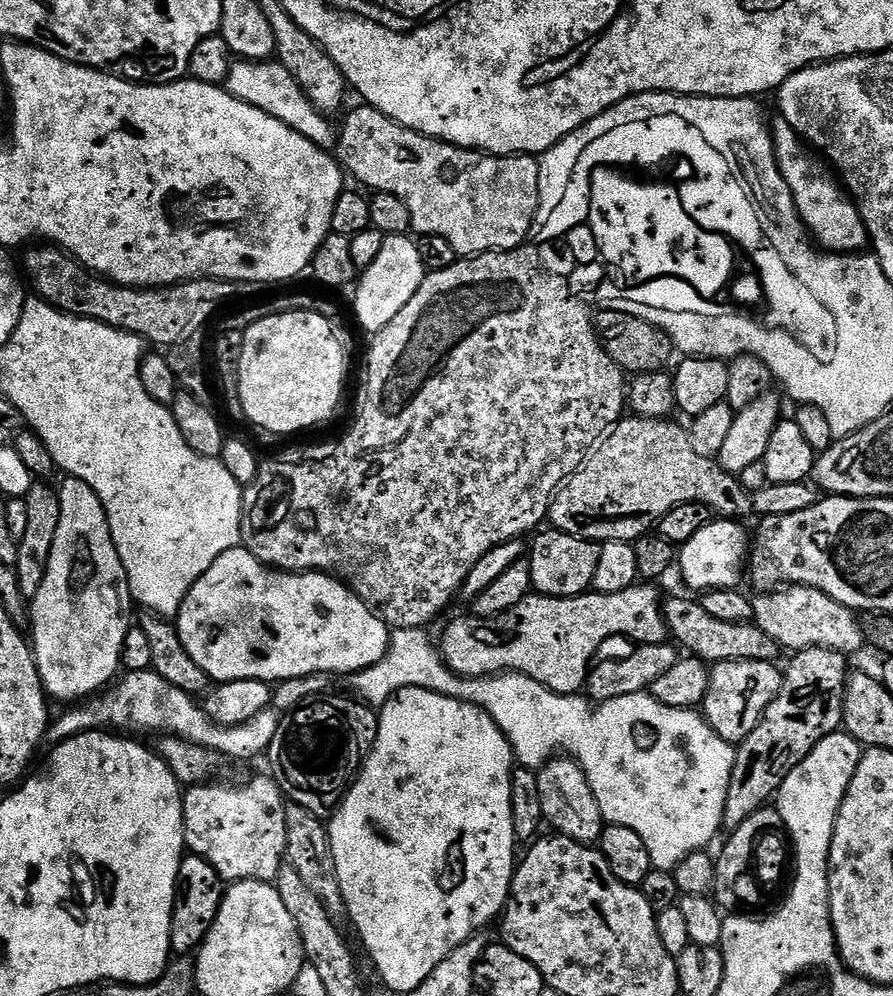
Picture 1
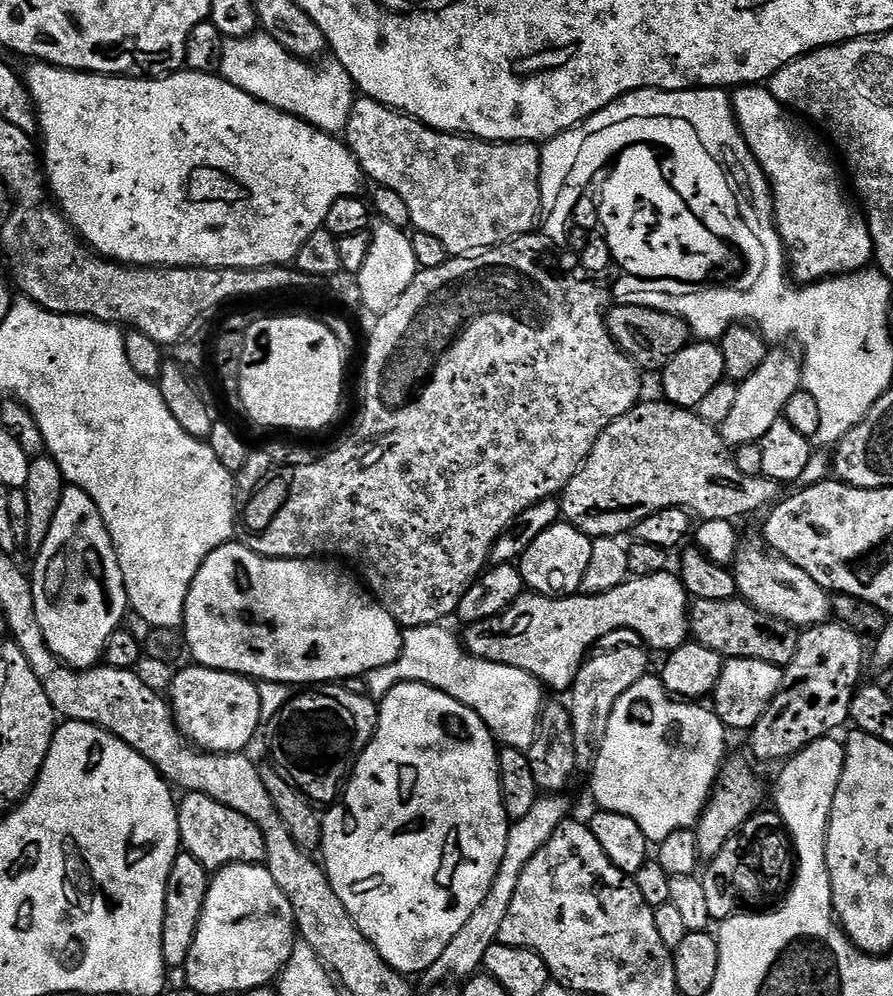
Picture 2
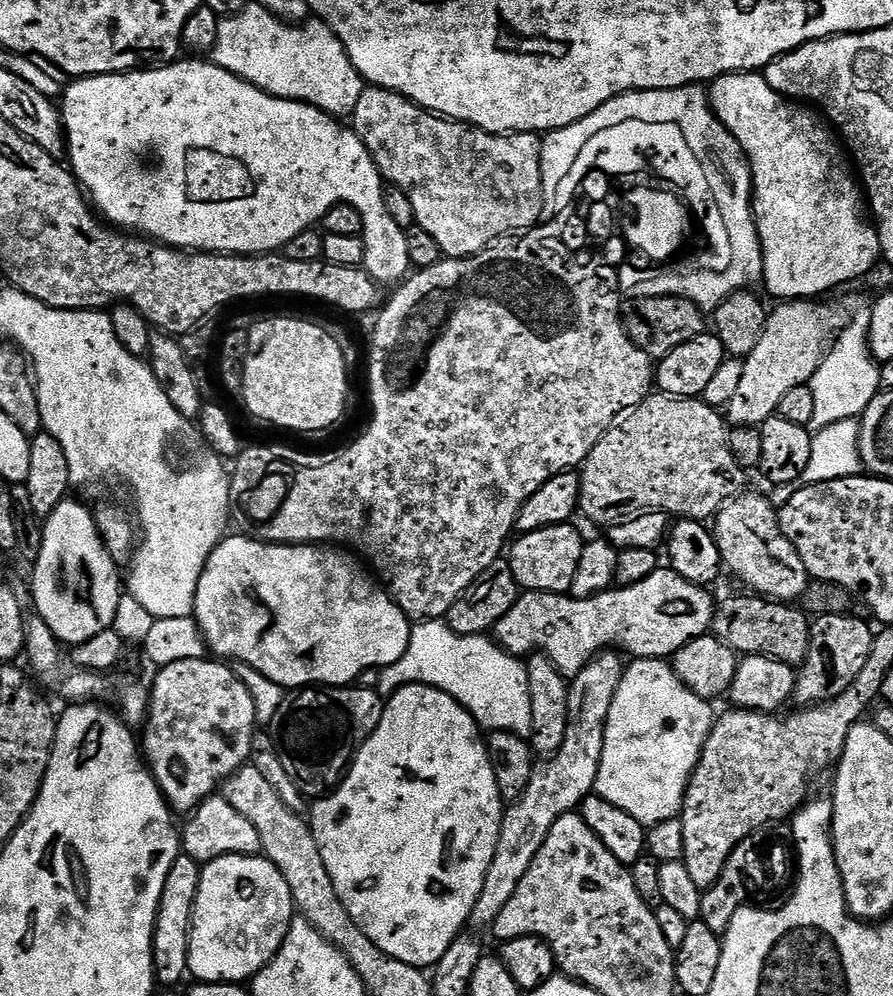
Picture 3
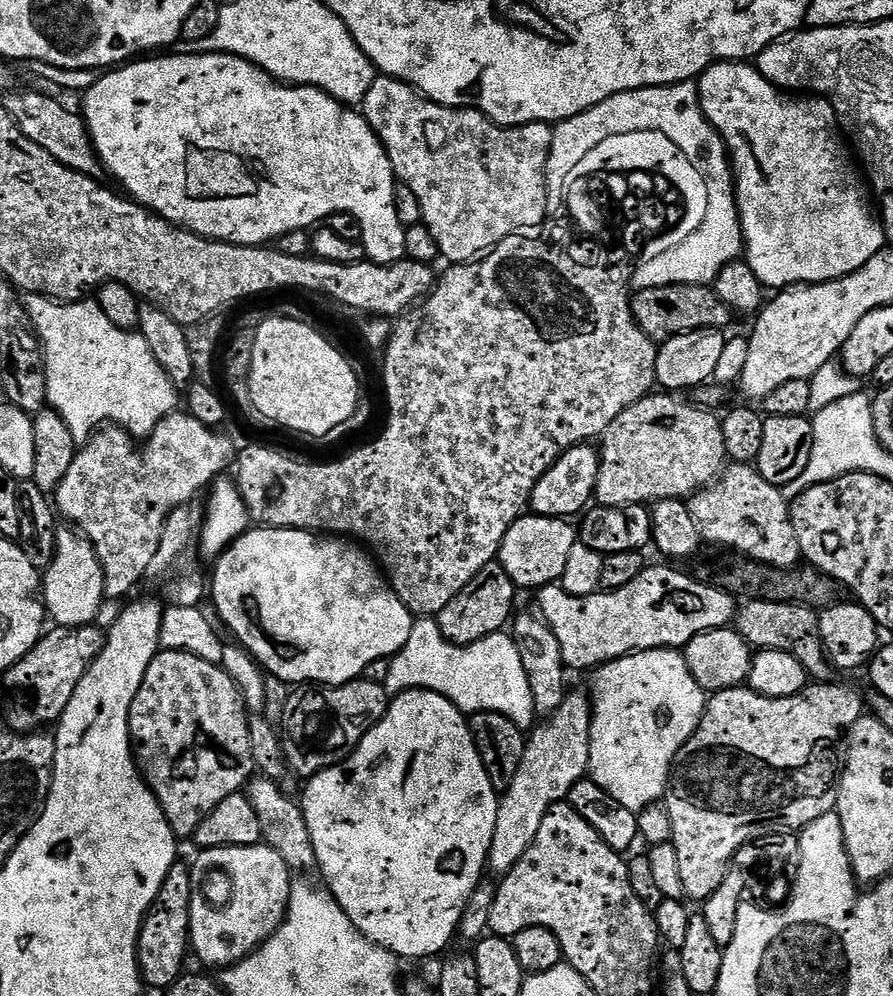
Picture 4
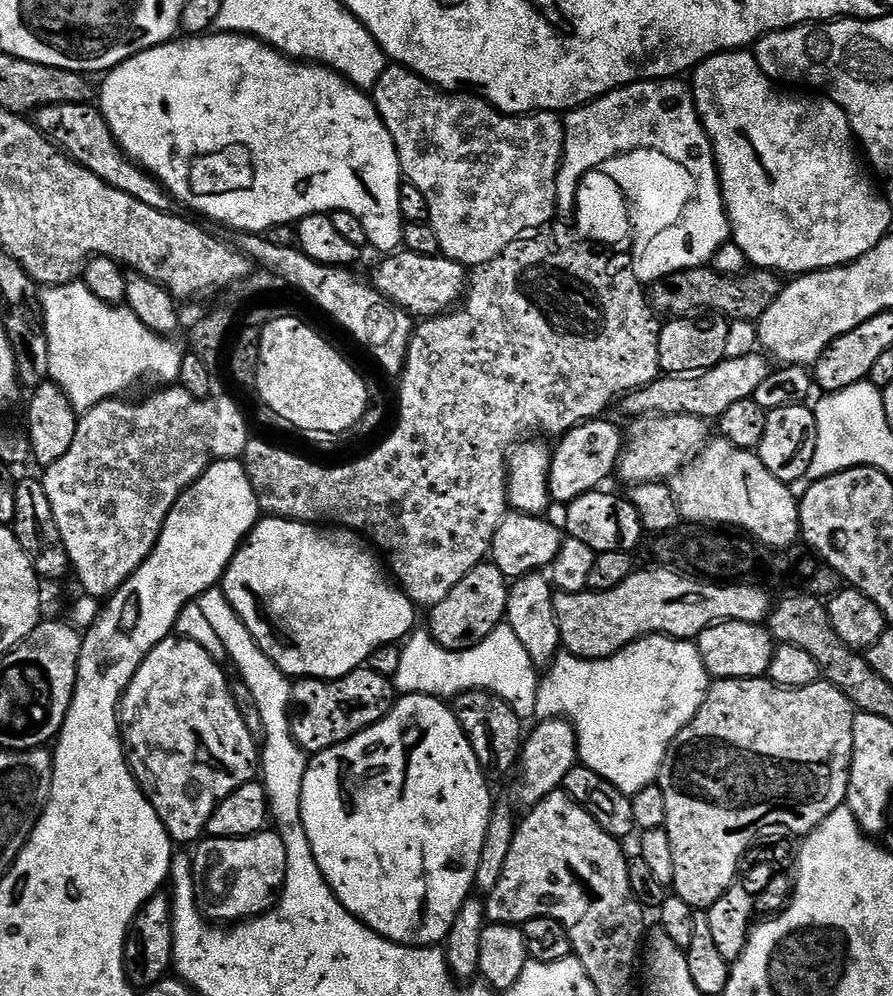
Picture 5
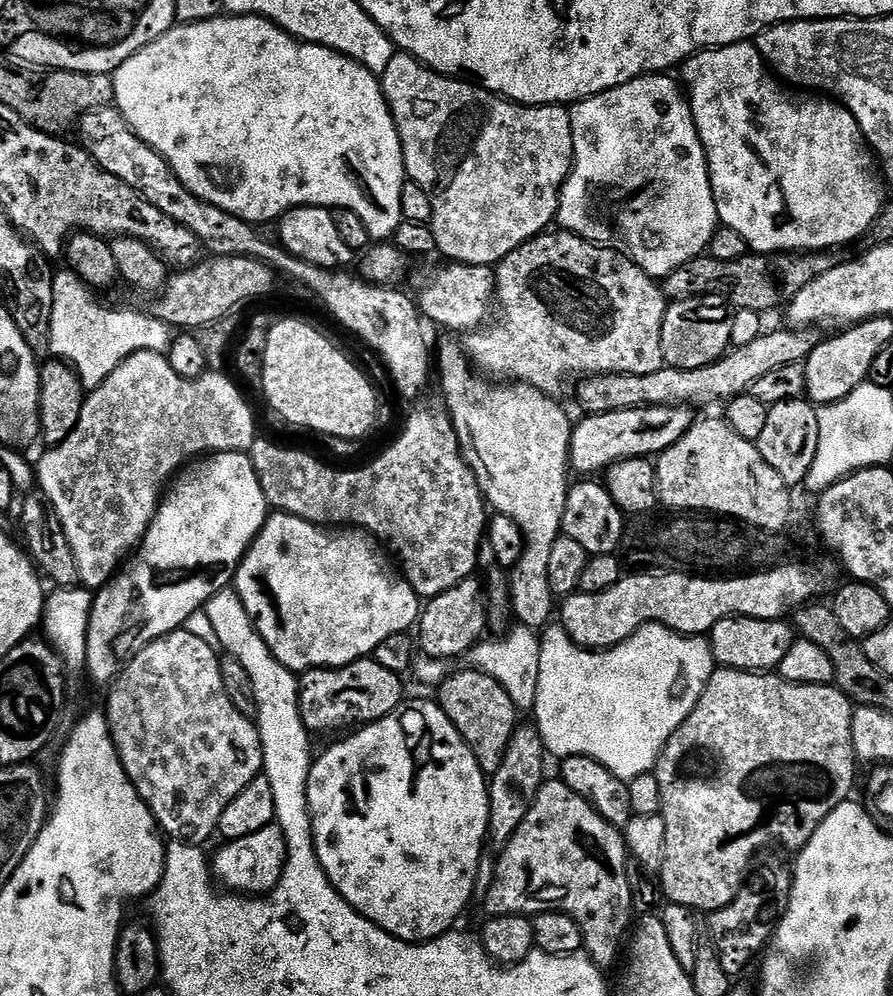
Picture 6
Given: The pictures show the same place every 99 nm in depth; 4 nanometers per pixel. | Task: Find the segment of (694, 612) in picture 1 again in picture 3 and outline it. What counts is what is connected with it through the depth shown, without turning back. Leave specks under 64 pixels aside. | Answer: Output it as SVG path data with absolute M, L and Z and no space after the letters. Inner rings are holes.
M759 594L732 596L715 609L711 635L717 636L741 657L768 656L783 664L803 665L808 653L810 617L803 607L788 602L773 602Z

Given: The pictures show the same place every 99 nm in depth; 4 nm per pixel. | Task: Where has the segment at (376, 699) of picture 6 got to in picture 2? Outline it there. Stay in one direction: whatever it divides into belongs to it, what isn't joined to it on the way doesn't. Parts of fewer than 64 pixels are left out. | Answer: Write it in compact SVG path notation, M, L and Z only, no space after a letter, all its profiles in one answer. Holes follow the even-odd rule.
M336 682L297 692L277 714L272 728L274 764L313 804L331 806L339 801L342 785L351 777L356 759L372 741L380 723L380 710L371 696L354 694Z

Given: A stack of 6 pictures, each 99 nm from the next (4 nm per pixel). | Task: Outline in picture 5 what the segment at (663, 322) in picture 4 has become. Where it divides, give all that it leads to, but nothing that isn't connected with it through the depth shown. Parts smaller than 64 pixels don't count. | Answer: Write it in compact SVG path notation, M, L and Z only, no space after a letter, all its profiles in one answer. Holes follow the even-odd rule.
M701 266L699 268L687 268L654 281L650 286L650 303L653 312L664 318L690 316L707 310L712 314L726 316L729 321L750 320L756 322L759 321L762 314L766 314L766 310L770 310L774 298L778 298L781 287L781 277L777 273L767 270L749 270L738 276L724 276L721 272L715 272L710 266Z

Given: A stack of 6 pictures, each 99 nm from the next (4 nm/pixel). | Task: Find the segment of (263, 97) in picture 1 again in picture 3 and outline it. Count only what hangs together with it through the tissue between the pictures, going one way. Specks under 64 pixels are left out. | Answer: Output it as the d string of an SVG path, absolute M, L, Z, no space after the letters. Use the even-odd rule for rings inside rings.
M249 2L238 15L221 19L218 26L218 42L210 54L210 60L222 70L250 82L266 94L283 100L312 104L337 118L351 117L354 106L358 106L358 98L362 98L366 87L365 80L350 62L342 42L323 20L312 18L301 25L289 24L279 20L258 2Z

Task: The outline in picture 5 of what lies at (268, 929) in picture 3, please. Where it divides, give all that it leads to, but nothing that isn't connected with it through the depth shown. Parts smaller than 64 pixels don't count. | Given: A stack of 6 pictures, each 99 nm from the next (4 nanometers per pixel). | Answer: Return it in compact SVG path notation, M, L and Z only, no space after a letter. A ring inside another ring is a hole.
M265 830L254 836L204 838L191 853L192 877L204 919L232 926L259 918L276 907L286 882L286 846L279 831Z

